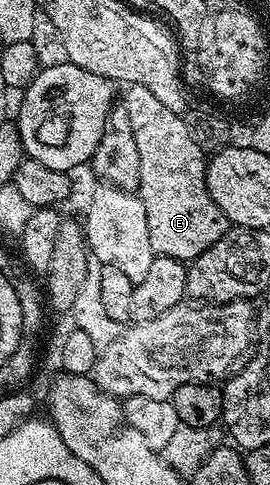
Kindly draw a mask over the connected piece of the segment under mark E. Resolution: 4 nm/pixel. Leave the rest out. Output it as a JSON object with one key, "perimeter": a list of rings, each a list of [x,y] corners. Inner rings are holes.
{"perimeter":[[[129,85],[122,94],[122,104],[130,112],[130,129],[134,131],[134,141],[138,148],[142,176],[140,177],[139,196],[146,208],[146,228],[150,228],[150,248],[155,254],[176,258],[185,264],[197,258],[210,244],[214,244],[230,228],[228,217],[214,204],[208,191],[208,163],[206,152],[190,136],[183,117],[174,113],[162,100],[156,99],[150,88]]]}

